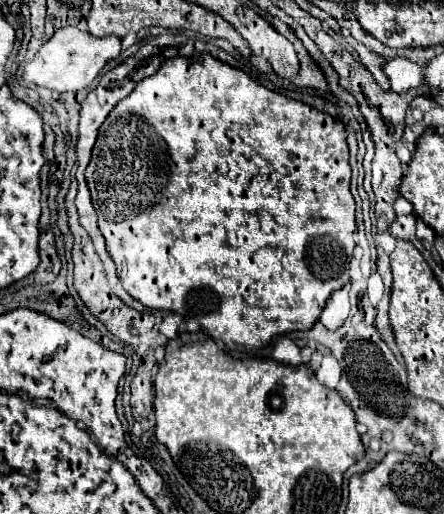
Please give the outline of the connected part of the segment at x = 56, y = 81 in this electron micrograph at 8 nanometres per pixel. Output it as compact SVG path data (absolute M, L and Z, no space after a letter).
M64 26L38 50L34 60L26 64L24 78L36 86L44 86L56 92L78 92L88 88L100 70L120 54L120 40L114 36L96 38L90 32L82 32L74 26Z

